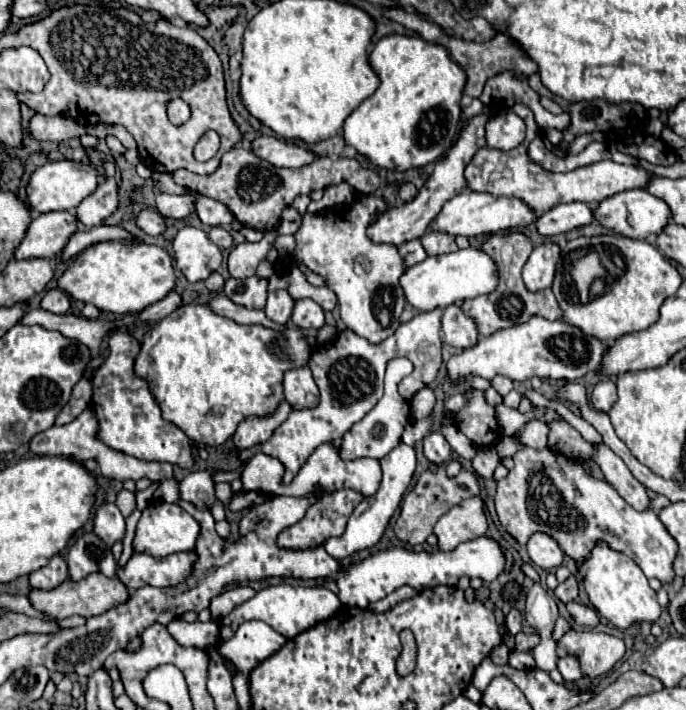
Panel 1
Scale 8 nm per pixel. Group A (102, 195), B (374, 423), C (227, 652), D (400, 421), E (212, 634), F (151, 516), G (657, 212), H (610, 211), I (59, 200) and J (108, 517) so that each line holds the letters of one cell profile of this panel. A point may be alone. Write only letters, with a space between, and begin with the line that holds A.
A
B D
C
E
F
G H
I
J

